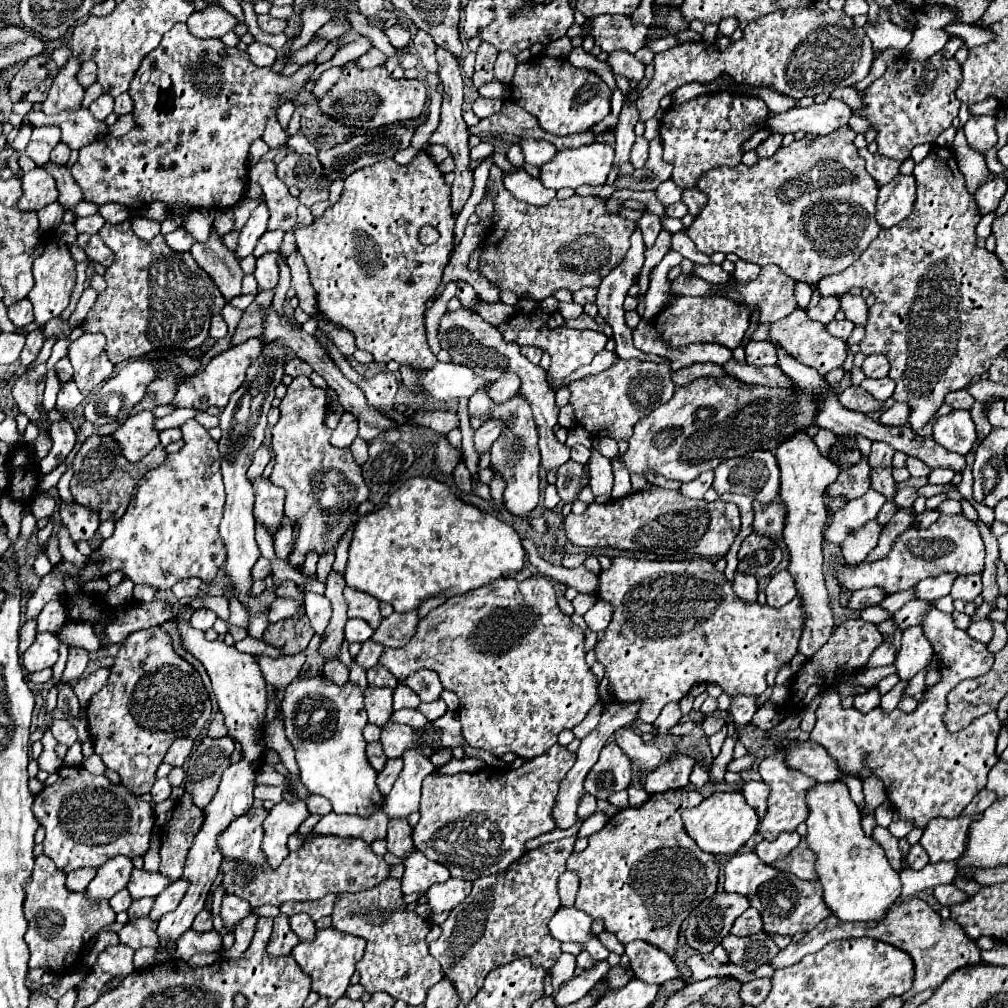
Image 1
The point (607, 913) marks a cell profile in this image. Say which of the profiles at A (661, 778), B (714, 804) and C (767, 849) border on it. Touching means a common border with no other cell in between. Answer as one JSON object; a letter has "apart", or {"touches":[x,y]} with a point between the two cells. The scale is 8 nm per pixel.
{"A":{"touches":[670,790]},"B":{"touches":[689,834]},"C":"apart"}

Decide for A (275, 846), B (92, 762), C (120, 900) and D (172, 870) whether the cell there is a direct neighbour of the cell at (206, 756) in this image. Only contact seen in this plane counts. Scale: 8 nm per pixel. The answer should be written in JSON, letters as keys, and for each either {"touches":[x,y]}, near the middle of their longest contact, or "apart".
{"A":"apart","B":"apart","C":"apart","D":{"touches":[193,802]}}

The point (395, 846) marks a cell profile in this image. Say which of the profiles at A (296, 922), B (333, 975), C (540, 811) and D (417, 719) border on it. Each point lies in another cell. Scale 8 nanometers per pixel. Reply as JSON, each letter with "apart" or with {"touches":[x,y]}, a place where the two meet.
{"A":"apart","B":"apart","C":{"touches":[412,840]},"D":"apart"}

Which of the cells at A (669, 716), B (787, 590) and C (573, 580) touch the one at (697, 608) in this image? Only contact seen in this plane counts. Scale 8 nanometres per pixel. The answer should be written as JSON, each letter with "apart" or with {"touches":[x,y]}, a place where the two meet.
{"A":{"touches":[662,709]},"B":{"touches":[780,606]},"C":{"touches":[598,584]}}

